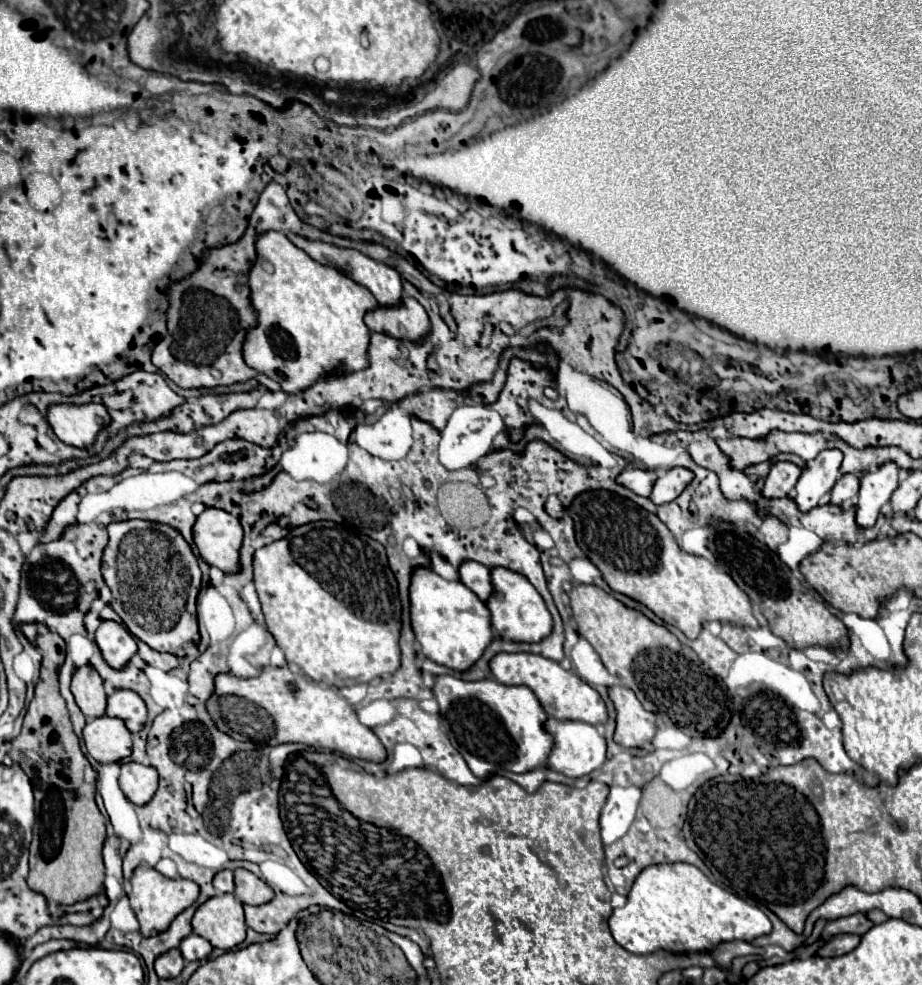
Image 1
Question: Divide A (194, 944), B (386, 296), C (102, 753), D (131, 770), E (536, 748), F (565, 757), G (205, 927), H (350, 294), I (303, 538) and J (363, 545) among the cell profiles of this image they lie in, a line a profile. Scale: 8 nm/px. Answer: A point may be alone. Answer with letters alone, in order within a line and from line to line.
A
B
C
D
E
F
G
H
I J

